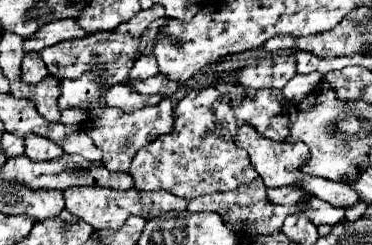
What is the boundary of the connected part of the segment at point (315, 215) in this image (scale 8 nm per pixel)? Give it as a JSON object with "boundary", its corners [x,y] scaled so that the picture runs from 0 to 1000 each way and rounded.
{"boundary":[[[836,804],[825,820],[825,869],[815,869],[815,886],[825,886],[841,918],[868,918],[868,910],[901,918],[901,910],[922,902],[927,853],[906,853],[895,837],[879,837],[879,820]]]}

